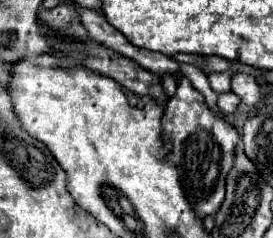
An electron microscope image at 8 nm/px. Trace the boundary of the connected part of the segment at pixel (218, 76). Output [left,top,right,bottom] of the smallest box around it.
[206,72,232,92]

